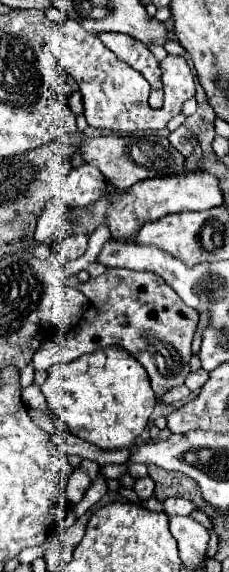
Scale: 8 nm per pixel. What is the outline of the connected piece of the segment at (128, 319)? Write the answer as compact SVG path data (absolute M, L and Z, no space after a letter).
M106 269L100 277L80 283L78 289L88 297L90 307L74 329L48 339L34 353L34 369L48 369L56 363L74 361L84 353L106 347L122 347L146 369L152 389L162 399L172 387L182 385L190 375L192 337L198 329L198 311L188 307L172 287L154 273L130 269Z

